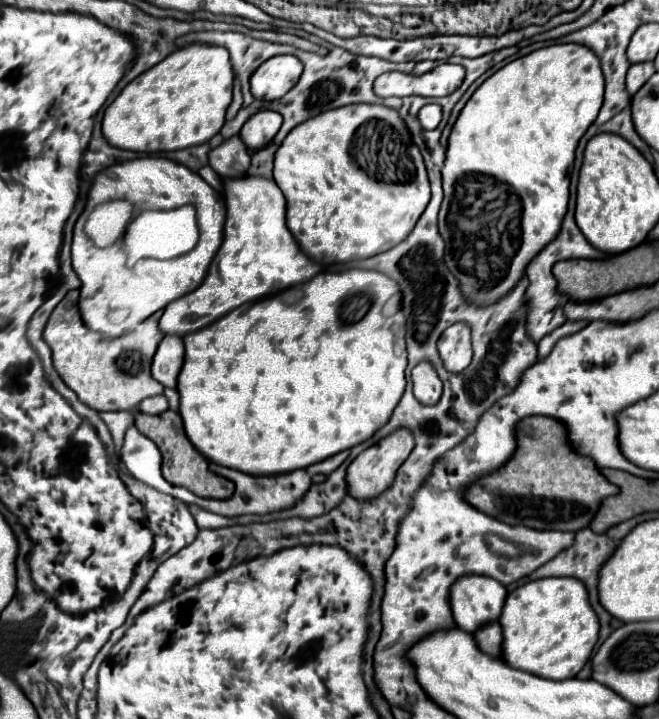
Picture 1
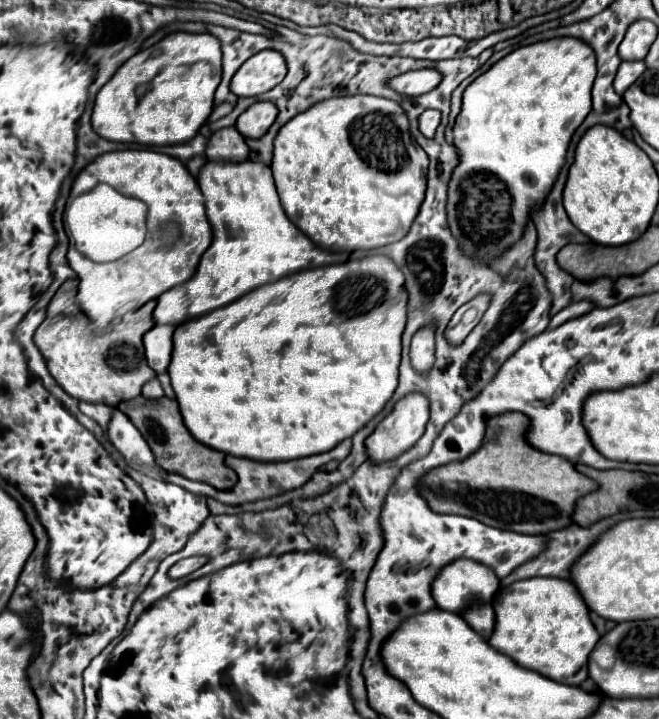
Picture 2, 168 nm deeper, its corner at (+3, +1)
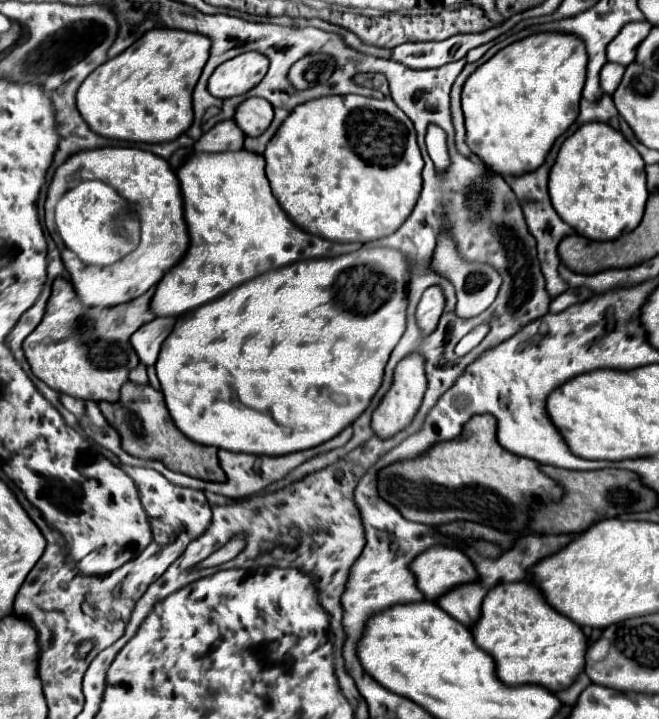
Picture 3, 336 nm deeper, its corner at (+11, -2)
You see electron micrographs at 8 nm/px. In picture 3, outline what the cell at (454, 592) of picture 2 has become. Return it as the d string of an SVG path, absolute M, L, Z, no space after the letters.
M447 544L433 546L417 554L409 568L417 580L417 588L427 600L437 600L451 588L477 580L475 566L465 552Z

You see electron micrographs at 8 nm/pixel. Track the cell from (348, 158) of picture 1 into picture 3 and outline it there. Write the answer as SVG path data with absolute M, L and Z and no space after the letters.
M347 94L347 96L323 96L323 98L309 100L301 106L297 106L297 108L293 108L293 112L285 118L285 122L279 126L275 136L269 140L263 156L265 156L265 162L267 162L267 178L271 182L273 196L277 198L281 208L287 212L287 216L301 230L305 230L309 234L315 234L315 236L321 236L321 238L331 240L331 242L363 242L363 244L367 244L371 240L379 240L383 236L389 236L391 232L395 232L405 222L405 218L413 210L413 206L419 198L419 192L421 192L423 158L421 158L421 152L419 152L419 146L417 146L417 134L415 134L413 122L389 98L377 100L377 98L369 98L369 96Z

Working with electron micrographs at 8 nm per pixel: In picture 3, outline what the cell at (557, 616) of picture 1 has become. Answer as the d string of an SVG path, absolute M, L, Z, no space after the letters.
M526 581L491 588L483 600L481 620L471 628L471 634L475 644L495 660L497 678L507 686L537 684L555 694L569 688L585 666L587 638L581 628L557 614L541 592Z

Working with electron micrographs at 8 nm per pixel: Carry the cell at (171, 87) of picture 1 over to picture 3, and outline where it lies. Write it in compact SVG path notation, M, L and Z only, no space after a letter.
M161 28L149 30L137 44L131 44L119 56L107 60L99 68L95 68L77 90L77 108L89 128L105 138L127 140L127 142L169 142L179 138L193 122L193 106L191 92L201 76L201 70L209 58L211 40L203 34Z

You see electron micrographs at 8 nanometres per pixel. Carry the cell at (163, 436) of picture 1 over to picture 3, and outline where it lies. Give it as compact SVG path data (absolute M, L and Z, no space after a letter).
M151 384L123 388L123 394L117 402L99 402L101 414L105 420L109 420L109 426L117 428L121 436L121 446L125 452L137 456L137 458L149 458L149 460L161 460L169 470L189 474L193 478L209 480L209 482L225 482L227 476L219 466L217 448L203 446L197 442L187 442L189 438L173 424L173 418L167 412L163 394L155 390Z

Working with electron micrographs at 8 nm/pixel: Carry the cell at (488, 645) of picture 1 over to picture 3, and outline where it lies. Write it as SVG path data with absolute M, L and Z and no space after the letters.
M469 584L469 588L457 588L457 592L449 592L449 596L441 596L437 604L455 620L471 628L481 616L481 604L485 594L487 588L483 584Z

